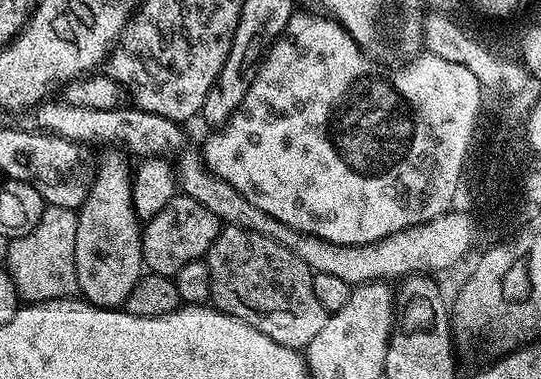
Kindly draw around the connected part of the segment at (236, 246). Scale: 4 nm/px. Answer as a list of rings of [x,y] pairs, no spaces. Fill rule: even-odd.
[[[224,225],[209,247],[206,260],[210,271],[211,304],[221,313],[230,313],[242,319],[242,323],[262,331],[262,335],[270,335],[274,343],[304,351],[310,339],[314,339],[322,332],[322,327],[326,327],[329,313],[326,307],[322,307],[322,303],[318,303],[318,295],[314,295],[312,270],[306,267],[306,263],[302,263],[302,259],[298,259],[298,255],[282,247],[282,243],[266,235],[258,235],[258,231],[246,231],[237,225]]]

